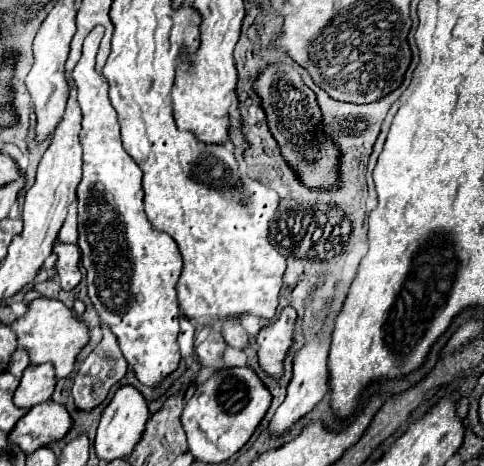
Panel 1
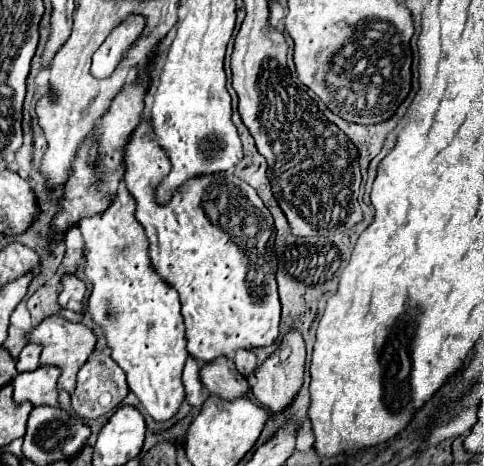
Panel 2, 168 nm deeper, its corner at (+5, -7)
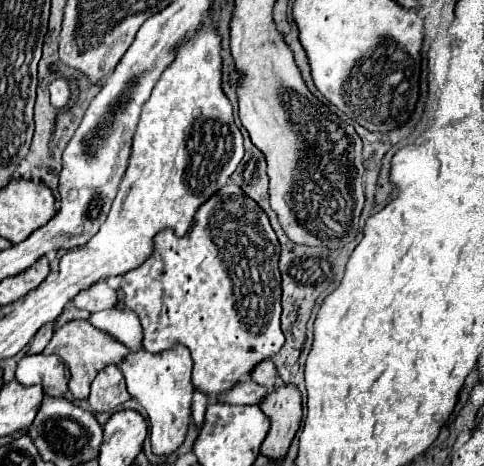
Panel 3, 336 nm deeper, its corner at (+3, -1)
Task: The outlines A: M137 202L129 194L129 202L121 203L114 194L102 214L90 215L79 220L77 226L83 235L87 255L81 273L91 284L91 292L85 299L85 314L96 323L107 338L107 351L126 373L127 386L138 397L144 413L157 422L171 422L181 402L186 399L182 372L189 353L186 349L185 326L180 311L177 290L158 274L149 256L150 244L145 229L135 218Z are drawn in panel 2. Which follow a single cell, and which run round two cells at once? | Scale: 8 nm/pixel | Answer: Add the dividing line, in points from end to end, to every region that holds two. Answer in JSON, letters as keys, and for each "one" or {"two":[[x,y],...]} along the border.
{"A":"one"}

